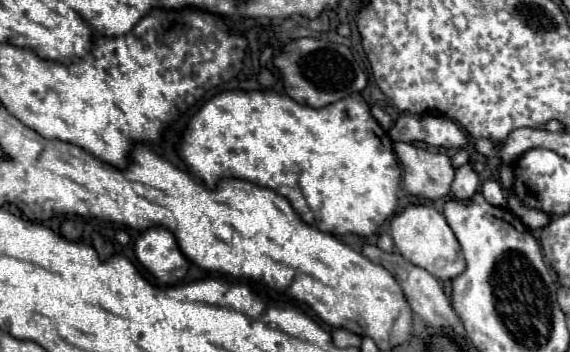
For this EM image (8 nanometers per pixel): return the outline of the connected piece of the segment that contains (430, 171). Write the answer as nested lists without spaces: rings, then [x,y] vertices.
[[[394,141],[394,153],[404,167],[404,191],[408,195],[434,201],[450,193],[454,167],[444,153],[430,153],[404,141]]]

